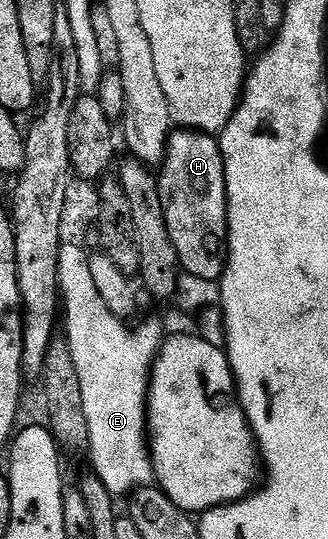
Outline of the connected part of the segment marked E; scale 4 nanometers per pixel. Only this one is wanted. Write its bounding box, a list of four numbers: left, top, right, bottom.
[58,245,166,496]

